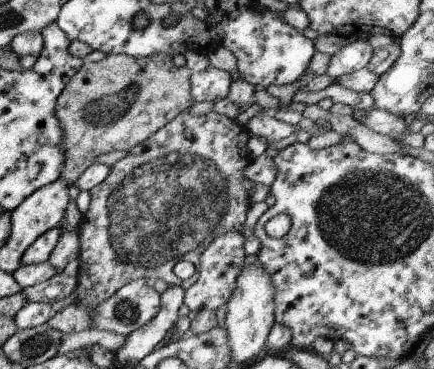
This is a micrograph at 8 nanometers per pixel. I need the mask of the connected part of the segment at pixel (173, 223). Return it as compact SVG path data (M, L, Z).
M184 111L179 114L172 122L166 123L159 131L150 135L143 143L136 145L129 151L124 159L120 159L113 167L111 167L108 178L99 185L96 185L89 191L91 196L91 203L86 214L83 214L82 223L79 225L80 249L79 249L79 267L77 275L76 295L74 304L84 305L85 307L96 309L103 302L106 302L116 291L125 287L132 281L143 278L146 281L153 282L157 279L162 279L168 286L181 286L185 291L188 290L197 280L197 270L200 268L202 253L206 247L220 237L224 233L242 232L247 219L249 207L252 203L249 201L249 192L253 189L254 183L244 177L244 171L253 157L248 148L250 140L250 131L248 127L238 125L236 120L228 118L226 115L218 114L217 112L199 111L198 115L194 116L189 111Z

